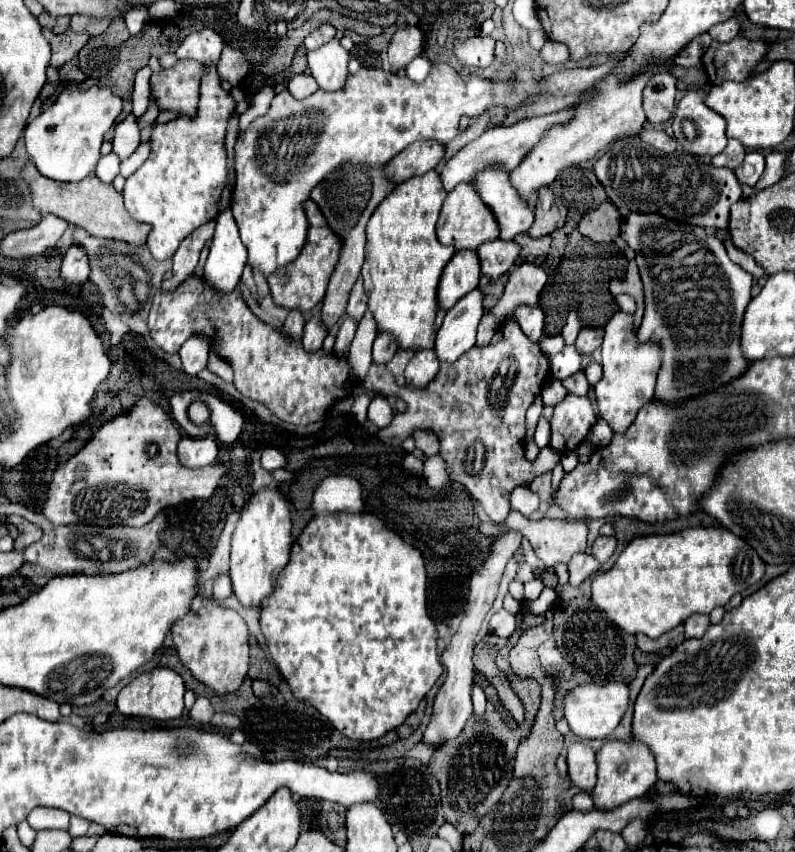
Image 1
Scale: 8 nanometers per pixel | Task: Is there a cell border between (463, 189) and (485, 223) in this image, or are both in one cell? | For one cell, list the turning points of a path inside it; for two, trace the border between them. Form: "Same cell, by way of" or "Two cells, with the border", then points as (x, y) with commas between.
Same cell, by way of (489, 221)

